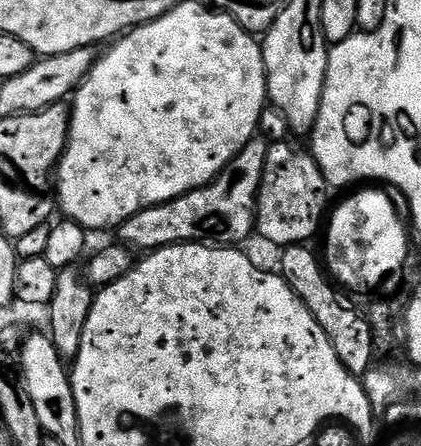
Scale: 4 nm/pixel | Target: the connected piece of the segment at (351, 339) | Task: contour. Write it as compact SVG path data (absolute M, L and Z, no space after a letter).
M304 244L284 248L281 274L319 321L320 327L329 335L345 367L353 375L362 377L372 367L373 351L375 352L377 347L373 337L372 322L339 297L338 288L330 281L322 260L320 258L318 260L310 249L310 246Z

